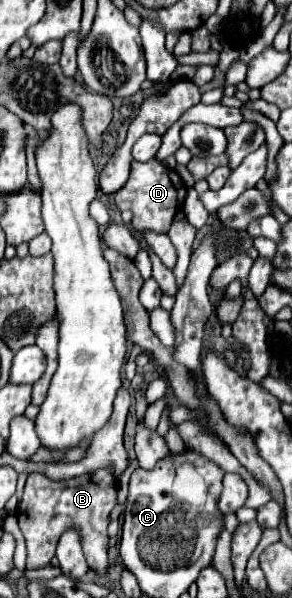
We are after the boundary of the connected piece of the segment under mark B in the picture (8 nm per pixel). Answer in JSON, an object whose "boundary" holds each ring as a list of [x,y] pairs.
{"boundary":[[[97,470],[83,476],[75,476],[69,480],[51,480],[41,474],[31,474],[25,484],[23,498],[19,502],[19,528],[27,540],[27,570],[43,568],[55,556],[55,546],[61,534],[69,528],[81,534],[81,544],[89,566],[97,574],[107,574],[109,558],[107,558],[107,524],[109,514],[115,506],[117,486],[109,470]]]}

